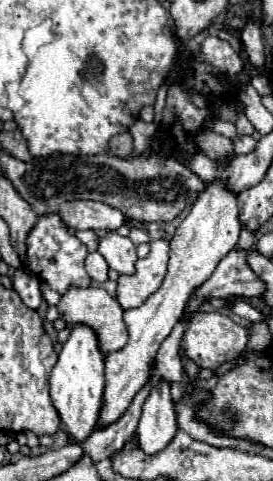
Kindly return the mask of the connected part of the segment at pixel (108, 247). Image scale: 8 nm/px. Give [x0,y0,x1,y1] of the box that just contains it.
[97,232,135,274]

